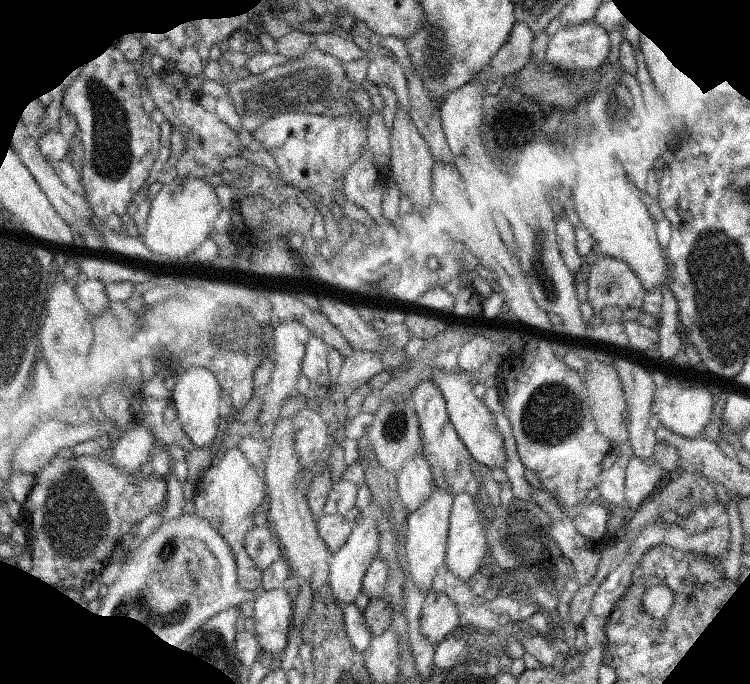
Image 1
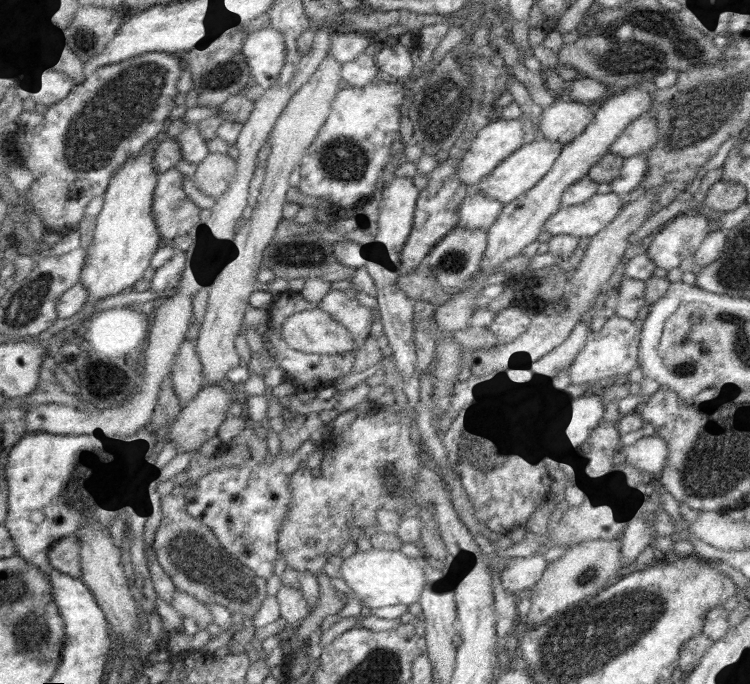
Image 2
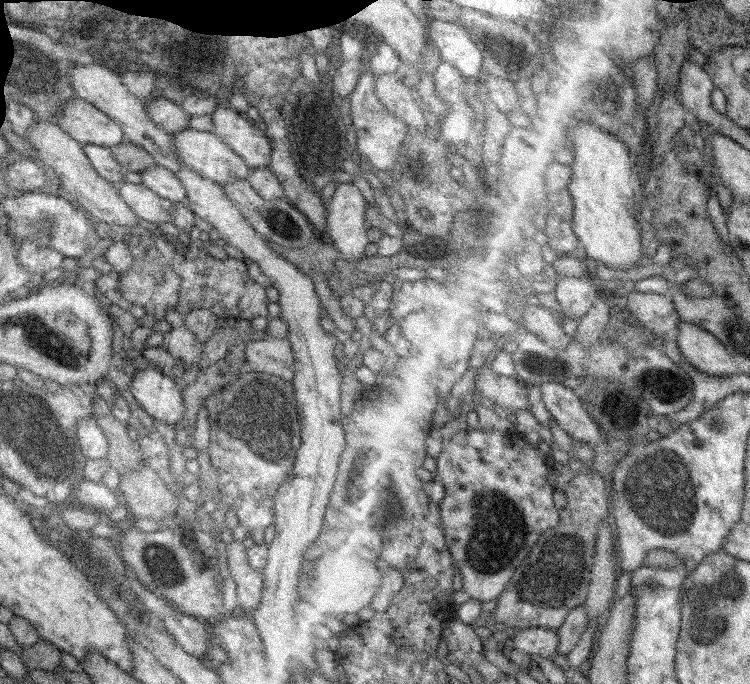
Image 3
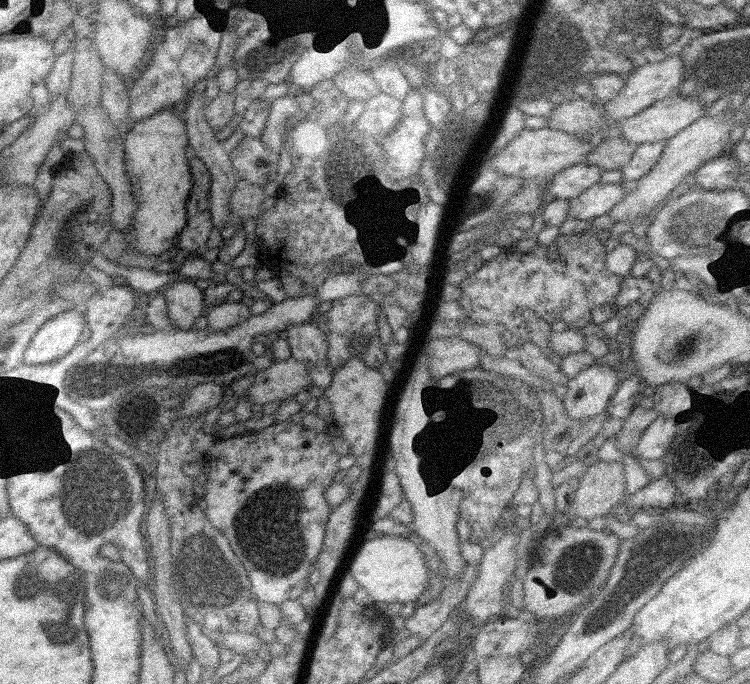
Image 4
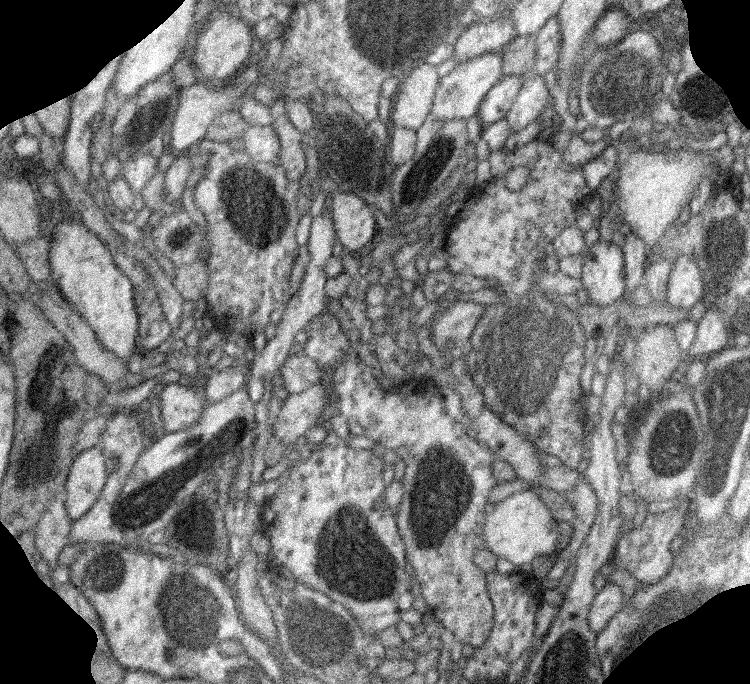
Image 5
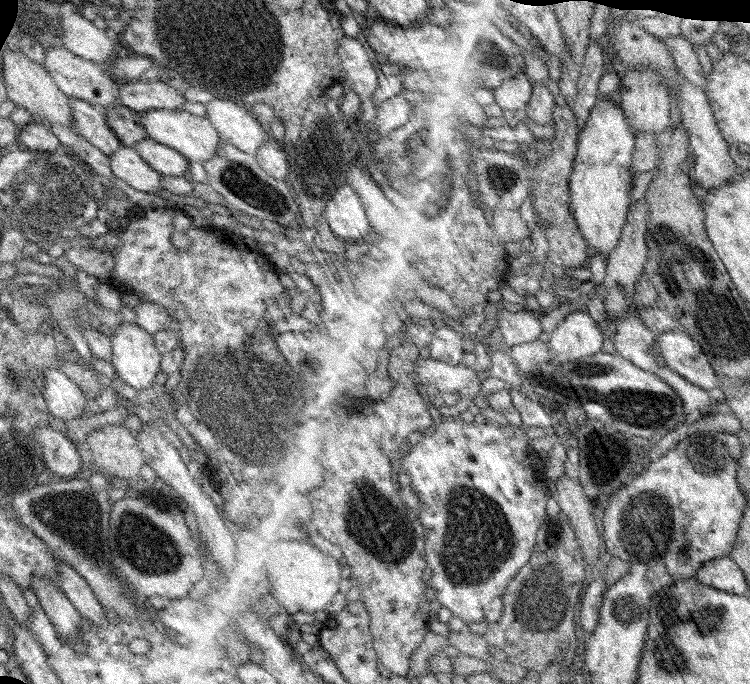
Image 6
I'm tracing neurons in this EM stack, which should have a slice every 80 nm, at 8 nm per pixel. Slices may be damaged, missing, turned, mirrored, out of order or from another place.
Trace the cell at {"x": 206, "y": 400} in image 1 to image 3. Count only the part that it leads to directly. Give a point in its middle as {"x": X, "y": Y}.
{"x": 157, "y": 393}

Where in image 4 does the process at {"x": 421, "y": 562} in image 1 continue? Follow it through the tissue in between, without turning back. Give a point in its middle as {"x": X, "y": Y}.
{"x": 535, "y": 154}

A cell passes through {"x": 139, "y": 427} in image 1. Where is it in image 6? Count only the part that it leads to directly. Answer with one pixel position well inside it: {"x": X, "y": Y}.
{"x": 64, "y": 399}

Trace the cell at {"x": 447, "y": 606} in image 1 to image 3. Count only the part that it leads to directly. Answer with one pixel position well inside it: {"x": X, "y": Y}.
{"x": 168, "y": 114}

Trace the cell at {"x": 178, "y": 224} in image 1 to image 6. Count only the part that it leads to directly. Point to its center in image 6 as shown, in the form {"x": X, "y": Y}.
{"x": 303, "y": 579}

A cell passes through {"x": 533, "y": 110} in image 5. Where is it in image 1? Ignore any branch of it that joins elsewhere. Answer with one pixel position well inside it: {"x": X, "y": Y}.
{"x": 347, "y": 566}

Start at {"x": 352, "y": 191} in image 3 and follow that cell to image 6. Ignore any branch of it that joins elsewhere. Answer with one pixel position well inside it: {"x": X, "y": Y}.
{"x": 345, "y": 213}

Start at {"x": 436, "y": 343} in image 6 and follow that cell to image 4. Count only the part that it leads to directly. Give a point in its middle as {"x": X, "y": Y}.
{"x": 307, "y": 343}

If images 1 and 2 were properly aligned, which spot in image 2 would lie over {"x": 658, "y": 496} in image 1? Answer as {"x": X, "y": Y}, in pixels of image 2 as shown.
{"x": 337, "y": 22}

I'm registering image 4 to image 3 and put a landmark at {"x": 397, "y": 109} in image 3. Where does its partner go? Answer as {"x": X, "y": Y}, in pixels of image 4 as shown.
{"x": 374, "y": 123}

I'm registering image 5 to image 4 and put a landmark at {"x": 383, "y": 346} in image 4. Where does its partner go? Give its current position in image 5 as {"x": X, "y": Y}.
{"x": 361, "y": 345}

